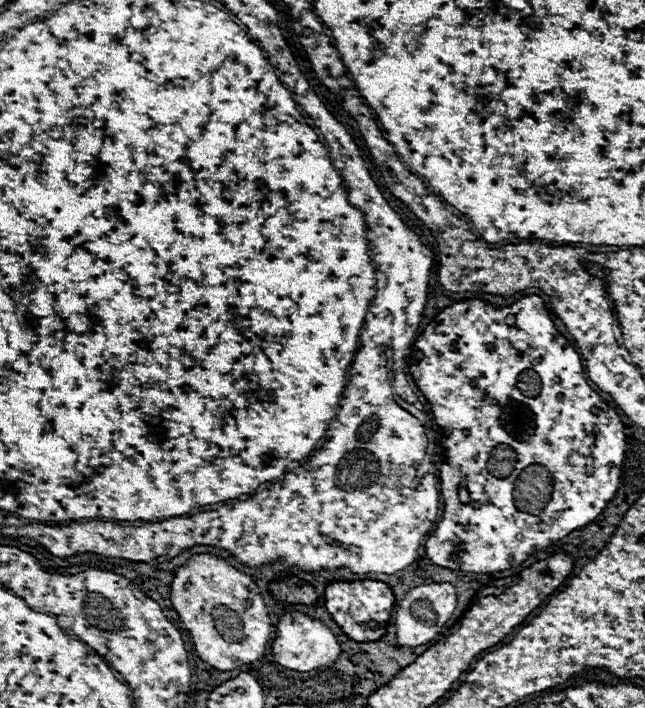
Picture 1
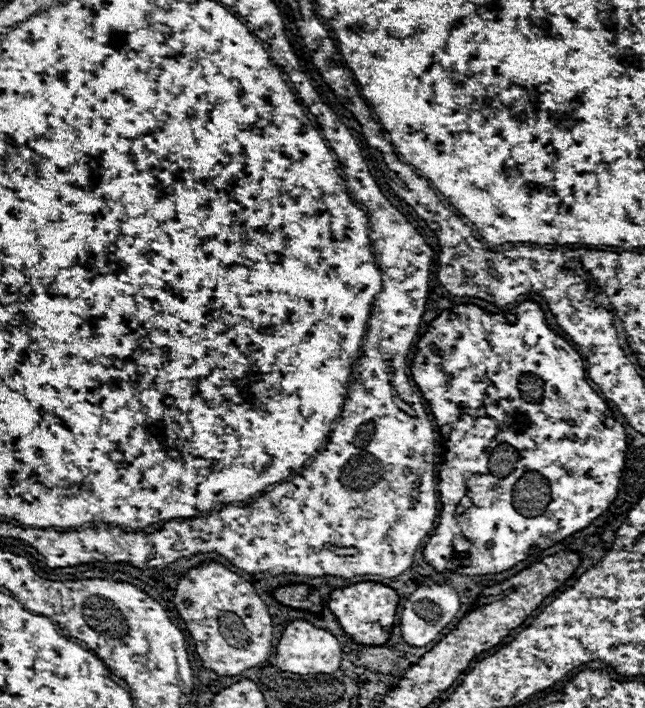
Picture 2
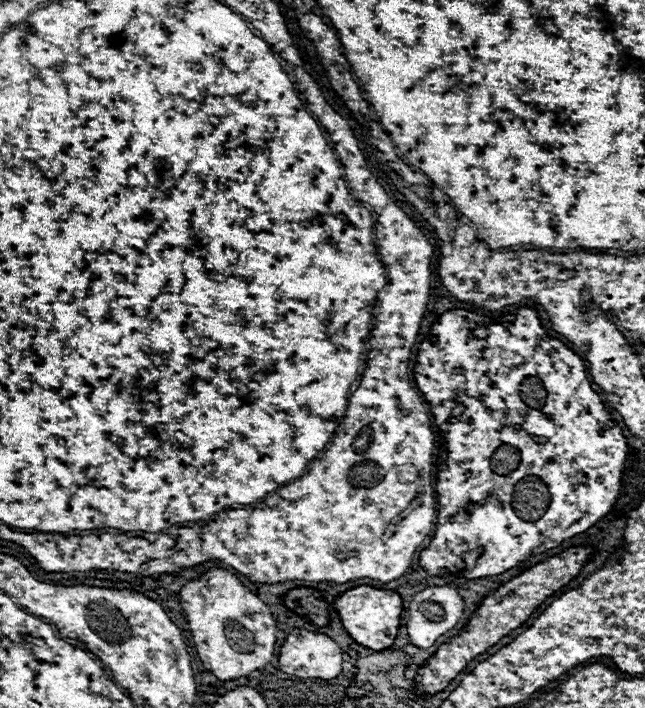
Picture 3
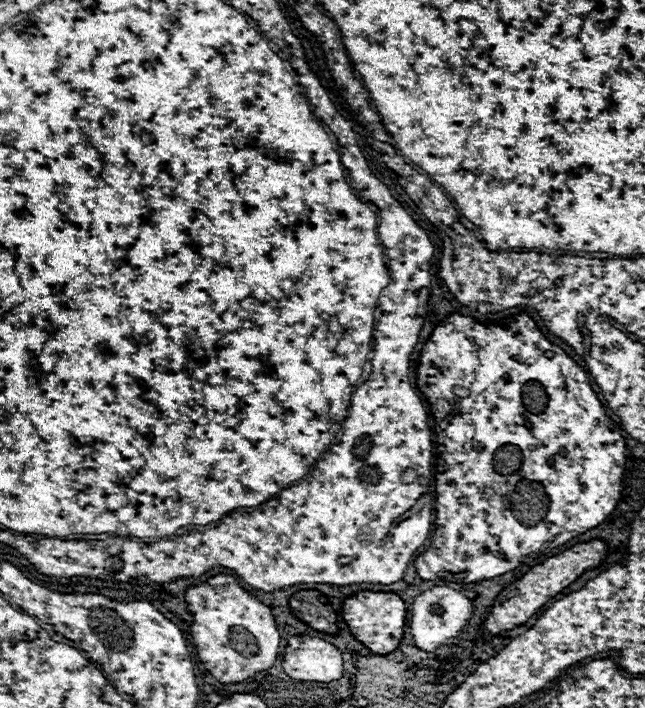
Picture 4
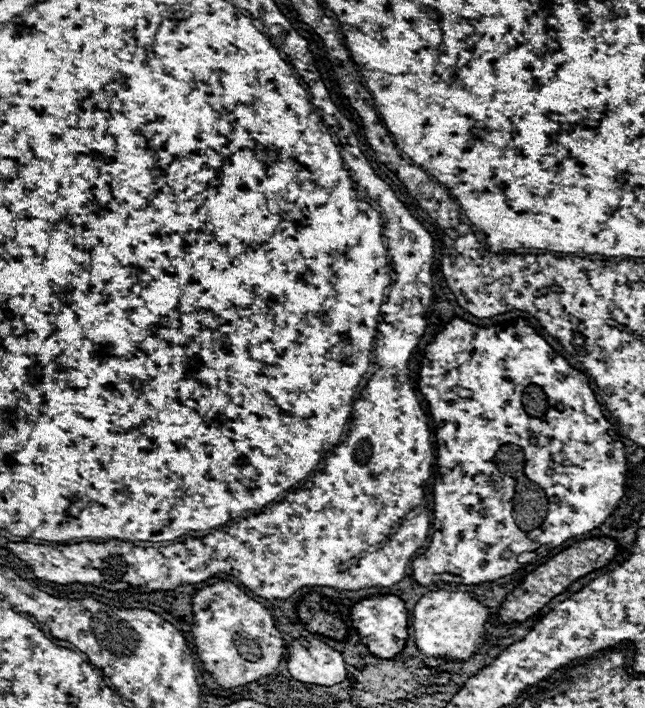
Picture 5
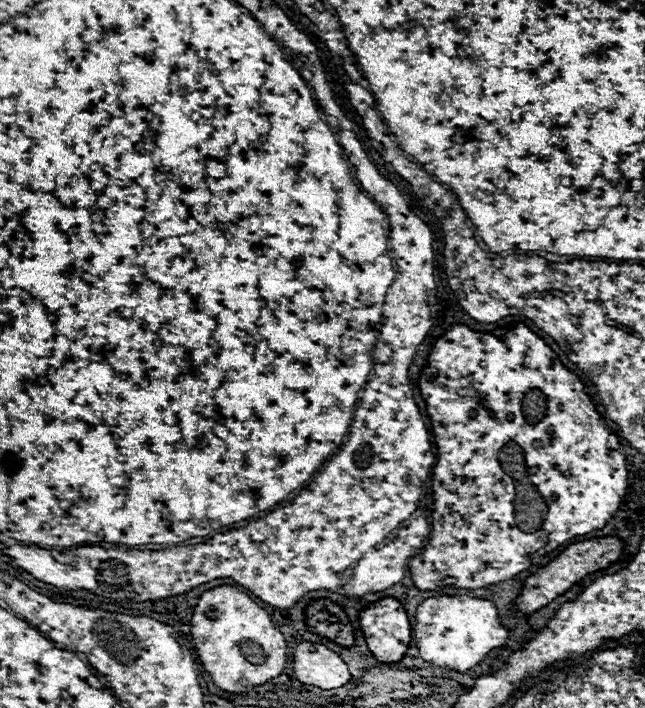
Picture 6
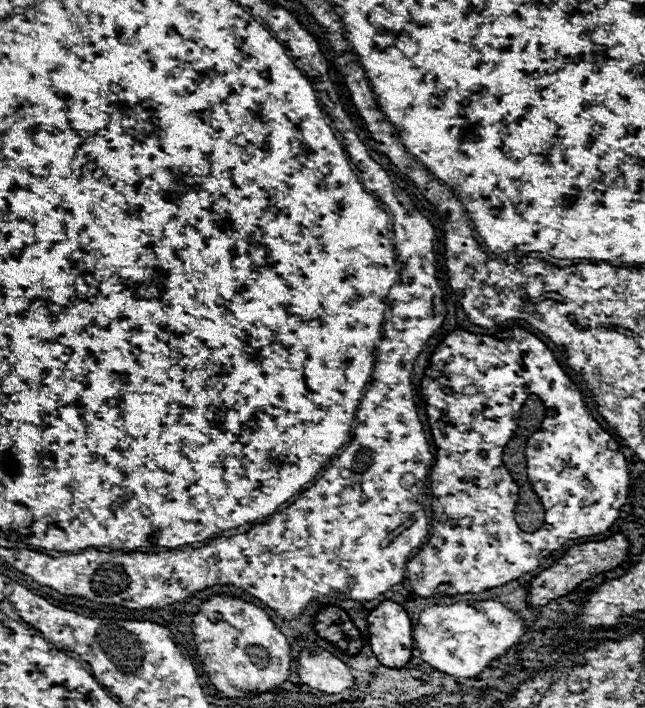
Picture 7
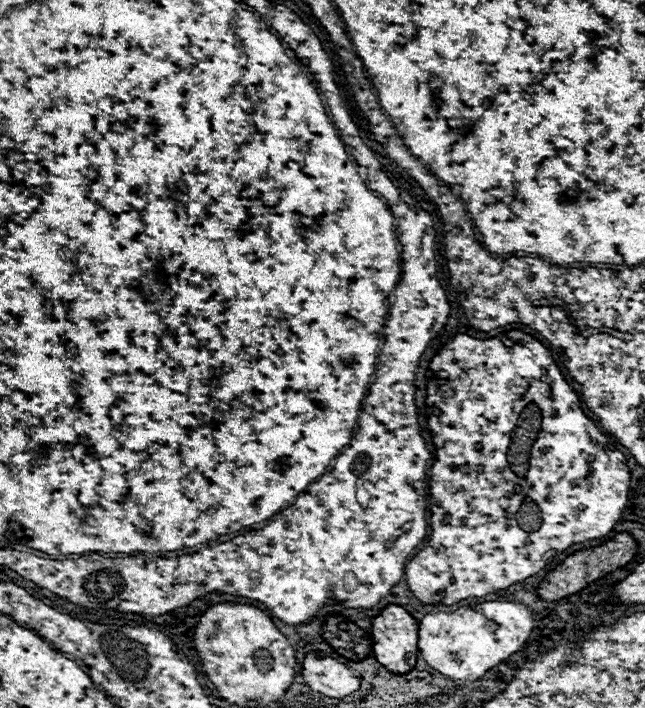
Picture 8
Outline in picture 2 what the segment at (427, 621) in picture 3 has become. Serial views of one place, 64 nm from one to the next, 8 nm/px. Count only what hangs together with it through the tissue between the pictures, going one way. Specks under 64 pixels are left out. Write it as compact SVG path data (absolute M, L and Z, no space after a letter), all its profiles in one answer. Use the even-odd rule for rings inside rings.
M432 584L432 586L422 586L416 588L404 602L402 602L402 612L400 612L400 632L402 632L402 640L410 646L426 646L432 640L436 640L436 636L442 632L442 628L446 628L446 624L456 616L460 608L460 598L456 594L456 590L448 584Z

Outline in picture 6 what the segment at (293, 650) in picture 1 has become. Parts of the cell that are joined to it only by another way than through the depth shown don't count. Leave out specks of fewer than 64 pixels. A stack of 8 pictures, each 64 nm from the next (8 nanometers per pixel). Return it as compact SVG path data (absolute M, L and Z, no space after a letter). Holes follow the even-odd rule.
M300 642L294 648L292 670L300 682L324 690L340 688L352 678L344 660L318 642Z

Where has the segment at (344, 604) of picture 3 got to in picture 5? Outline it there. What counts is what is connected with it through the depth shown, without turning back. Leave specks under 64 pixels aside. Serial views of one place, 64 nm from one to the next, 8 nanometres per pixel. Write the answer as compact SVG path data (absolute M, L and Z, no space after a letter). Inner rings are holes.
M394 594L384 596L370 596L362 598L350 608L350 620L356 628L362 644L368 646L368 650L378 658L394 658L406 644L408 638L408 610L404 608L404 602Z

